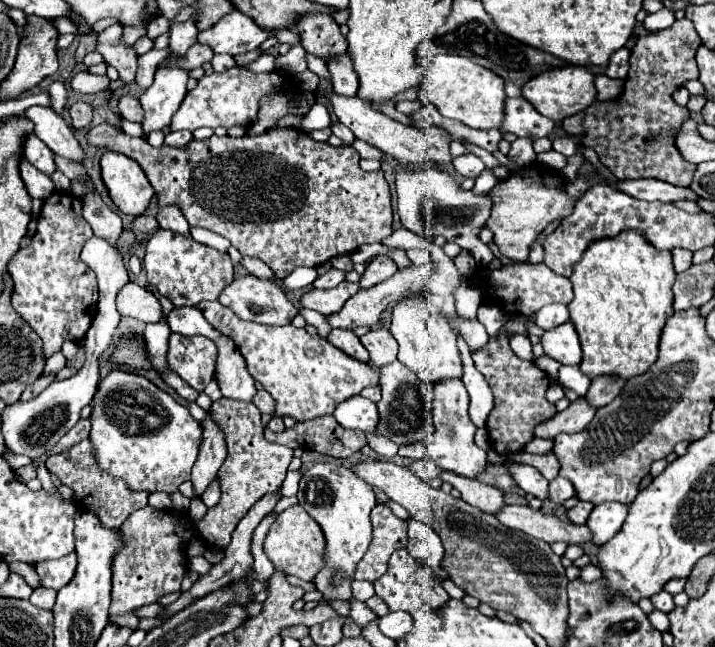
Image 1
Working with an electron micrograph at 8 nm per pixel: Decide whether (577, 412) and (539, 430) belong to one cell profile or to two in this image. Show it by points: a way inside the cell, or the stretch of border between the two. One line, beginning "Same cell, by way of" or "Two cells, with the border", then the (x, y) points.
Same cell, by way of (560, 419)

